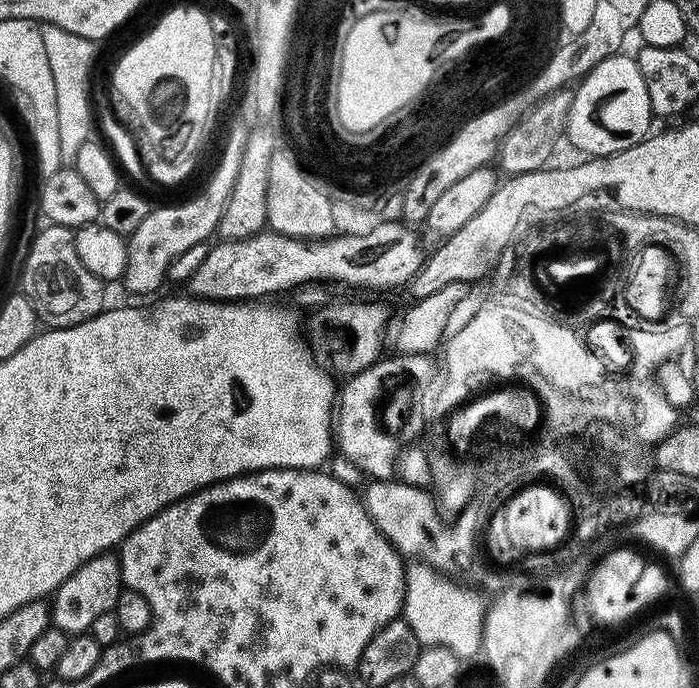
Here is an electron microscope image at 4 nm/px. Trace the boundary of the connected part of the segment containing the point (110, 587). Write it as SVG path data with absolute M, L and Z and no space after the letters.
M115 551L100 552L94 558L90 558L66 582L56 587L54 595L50 600L52 610L53 629L65 632L65 637L83 636L93 631L92 627L111 613L119 600L120 591L124 588L124 579L120 569L120 557Z

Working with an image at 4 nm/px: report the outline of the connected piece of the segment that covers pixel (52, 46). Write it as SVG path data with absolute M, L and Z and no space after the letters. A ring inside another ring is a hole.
M41 23L39 30L50 60L51 73L54 74L61 158L64 162L72 162L75 161L78 150L82 150L84 143L93 135L92 104L88 101L88 75L92 72L92 59L96 56L97 45L78 34L70 34L70 30L62 30L62 26Z

